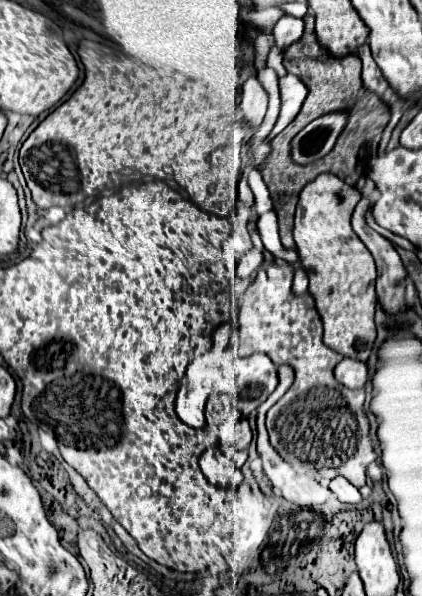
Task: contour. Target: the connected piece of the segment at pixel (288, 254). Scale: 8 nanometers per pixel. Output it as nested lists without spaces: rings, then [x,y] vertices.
[[[270,210],[270,212],[260,216],[258,230],[260,230],[260,236],[262,236],[264,248],[268,252],[272,252],[276,258],[282,258],[288,263],[299,262],[299,256],[295,250],[288,250],[280,244],[278,220],[276,220],[276,212],[274,210]]]

